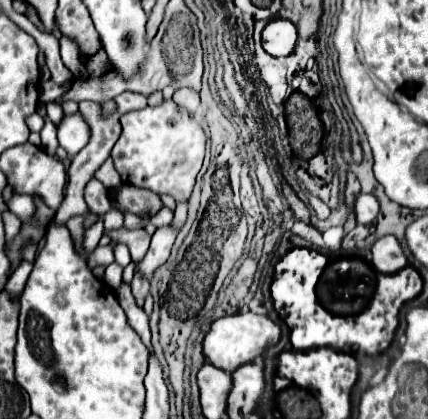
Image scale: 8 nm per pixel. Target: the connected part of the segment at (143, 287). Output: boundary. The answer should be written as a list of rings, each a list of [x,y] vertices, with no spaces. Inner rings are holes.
[[[134,275],[134,281],[132,281],[132,295],[136,299],[136,305],[142,307],[144,305],[144,299],[148,295],[148,289],[150,289],[150,283],[140,279],[140,275]]]

